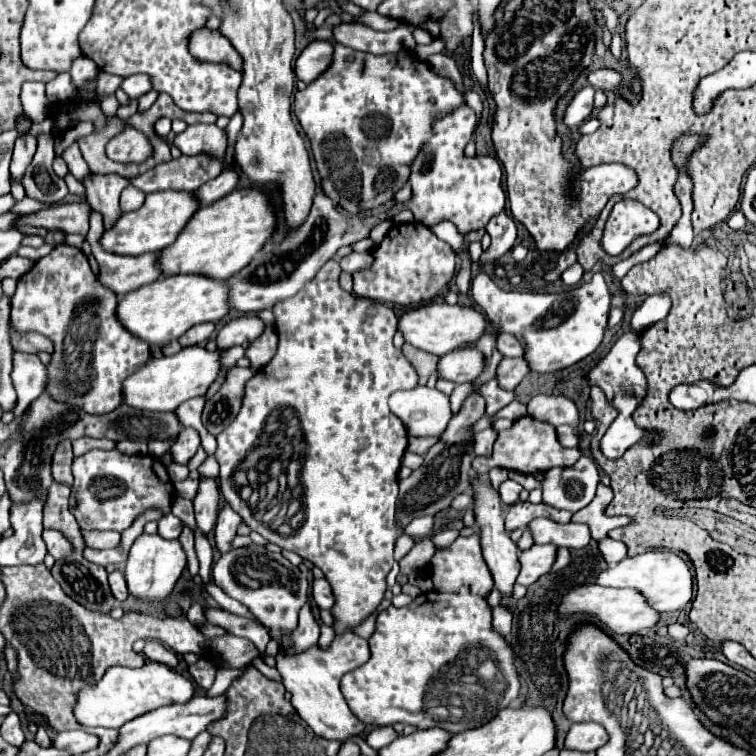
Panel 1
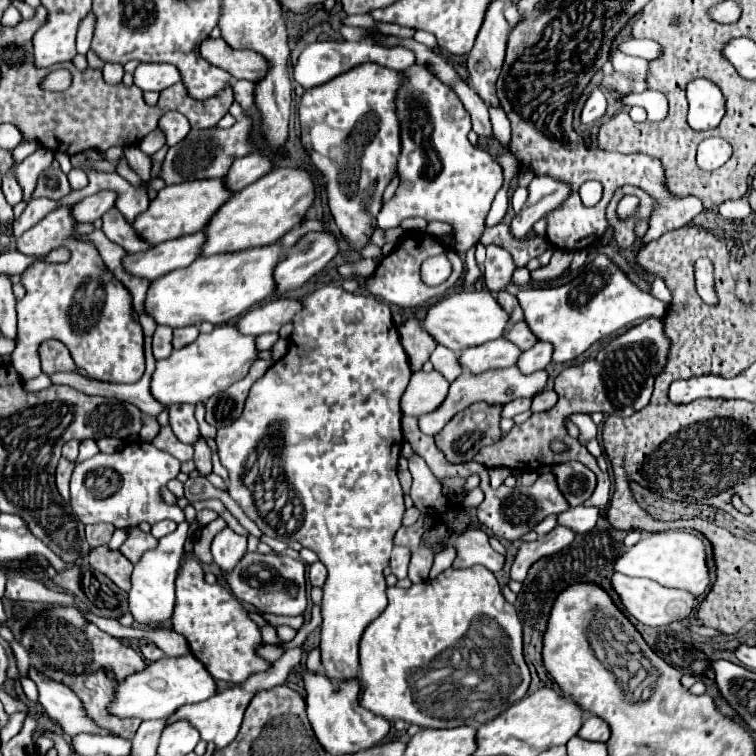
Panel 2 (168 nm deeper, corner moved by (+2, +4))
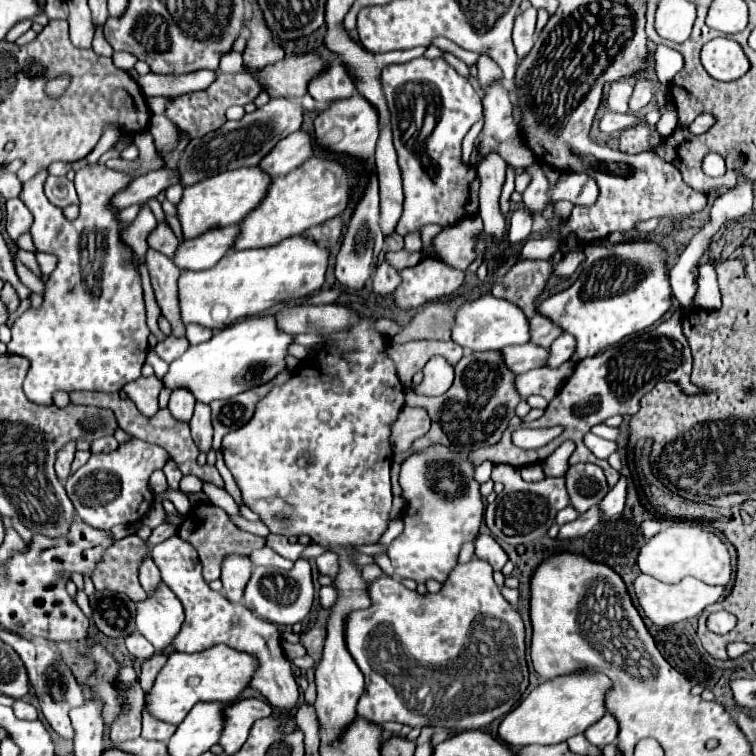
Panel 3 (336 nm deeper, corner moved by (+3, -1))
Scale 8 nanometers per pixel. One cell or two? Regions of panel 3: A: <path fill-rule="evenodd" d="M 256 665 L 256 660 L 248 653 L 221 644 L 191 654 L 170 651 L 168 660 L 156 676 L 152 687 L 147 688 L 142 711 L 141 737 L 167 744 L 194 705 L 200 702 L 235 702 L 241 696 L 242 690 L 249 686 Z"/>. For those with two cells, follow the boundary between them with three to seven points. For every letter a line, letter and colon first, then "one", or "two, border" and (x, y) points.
A: two, border (144, 708), (152, 717), (173, 723), (176, 726)

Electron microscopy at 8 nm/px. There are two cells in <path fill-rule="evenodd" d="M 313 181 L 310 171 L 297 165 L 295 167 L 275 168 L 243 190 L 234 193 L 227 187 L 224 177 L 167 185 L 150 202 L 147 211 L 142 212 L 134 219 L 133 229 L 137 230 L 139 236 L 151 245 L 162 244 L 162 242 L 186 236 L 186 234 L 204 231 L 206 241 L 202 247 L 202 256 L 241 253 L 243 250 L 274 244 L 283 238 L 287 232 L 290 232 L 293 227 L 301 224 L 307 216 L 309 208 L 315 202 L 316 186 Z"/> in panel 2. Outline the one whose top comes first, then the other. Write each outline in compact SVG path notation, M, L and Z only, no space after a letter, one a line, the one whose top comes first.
M298 165L285 166L273 169L243 190L234 192L206 226L202 256L241 253L279 241L293 227L303 222L309 208L313 206L316 197L313 181L310 171Z
M224 177L167 185L150 202L147 211L134 219L133 229L137 230L139 236L151 245L162 244L186 234L205 231L210 218L213 218L213 215L230 200L233 194L233 191L227 187Z

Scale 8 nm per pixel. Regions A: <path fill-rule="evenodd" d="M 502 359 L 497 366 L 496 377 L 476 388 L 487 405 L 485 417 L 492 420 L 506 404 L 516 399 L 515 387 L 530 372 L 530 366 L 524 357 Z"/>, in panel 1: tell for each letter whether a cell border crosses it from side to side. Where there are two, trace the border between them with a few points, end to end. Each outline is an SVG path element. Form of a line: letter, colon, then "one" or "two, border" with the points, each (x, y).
A: two, border (496, 377), (496, 382), (503, 389), (513, 391)

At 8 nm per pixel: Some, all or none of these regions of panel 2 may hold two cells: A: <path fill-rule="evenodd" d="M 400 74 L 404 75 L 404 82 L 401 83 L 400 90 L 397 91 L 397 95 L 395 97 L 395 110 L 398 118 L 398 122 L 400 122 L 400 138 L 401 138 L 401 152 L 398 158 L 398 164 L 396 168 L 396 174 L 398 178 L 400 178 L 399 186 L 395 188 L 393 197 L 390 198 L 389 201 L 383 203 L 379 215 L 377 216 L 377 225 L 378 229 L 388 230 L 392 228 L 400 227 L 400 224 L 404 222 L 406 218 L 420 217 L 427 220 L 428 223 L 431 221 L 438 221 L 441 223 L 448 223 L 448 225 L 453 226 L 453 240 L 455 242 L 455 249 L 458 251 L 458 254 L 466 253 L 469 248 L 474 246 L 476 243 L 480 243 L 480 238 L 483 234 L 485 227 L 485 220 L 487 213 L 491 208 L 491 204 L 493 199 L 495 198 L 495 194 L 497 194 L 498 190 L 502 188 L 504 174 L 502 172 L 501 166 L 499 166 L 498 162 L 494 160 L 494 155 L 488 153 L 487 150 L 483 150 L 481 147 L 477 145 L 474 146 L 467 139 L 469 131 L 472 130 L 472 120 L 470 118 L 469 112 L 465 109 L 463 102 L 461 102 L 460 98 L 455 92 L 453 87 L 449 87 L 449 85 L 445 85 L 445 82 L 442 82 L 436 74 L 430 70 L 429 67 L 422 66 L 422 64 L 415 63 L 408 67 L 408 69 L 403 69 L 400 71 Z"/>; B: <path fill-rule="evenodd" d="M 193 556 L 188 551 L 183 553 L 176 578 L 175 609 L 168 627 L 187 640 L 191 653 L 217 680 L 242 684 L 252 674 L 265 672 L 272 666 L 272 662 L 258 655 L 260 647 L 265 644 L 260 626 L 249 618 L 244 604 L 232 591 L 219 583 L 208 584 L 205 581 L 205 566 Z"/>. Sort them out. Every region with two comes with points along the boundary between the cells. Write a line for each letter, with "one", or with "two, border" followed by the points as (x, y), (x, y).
A: one
B: one

